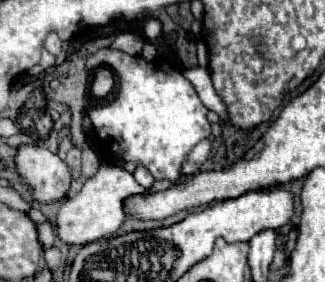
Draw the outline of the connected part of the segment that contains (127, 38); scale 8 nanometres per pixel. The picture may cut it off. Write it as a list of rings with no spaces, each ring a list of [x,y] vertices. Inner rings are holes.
[[[120,33],[112,45],[112,49],[118,49],[118,51],[124,51],[128,55],[140,55],[142,53],[142,39],[134,33]]]

